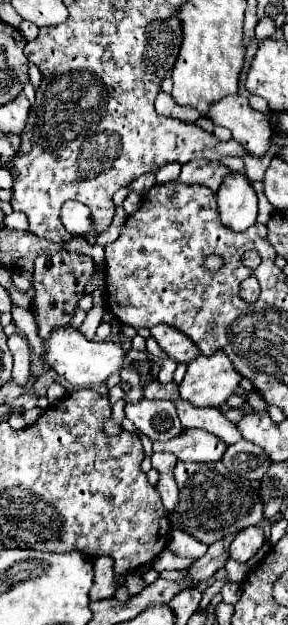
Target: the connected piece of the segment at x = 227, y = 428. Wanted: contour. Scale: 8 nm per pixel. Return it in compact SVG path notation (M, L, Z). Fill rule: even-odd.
M175 400L175 404L185 428L207 430L221 438L225 444L235 444L241 438L239 428L227 420L219 408L197 408L185 400Z

